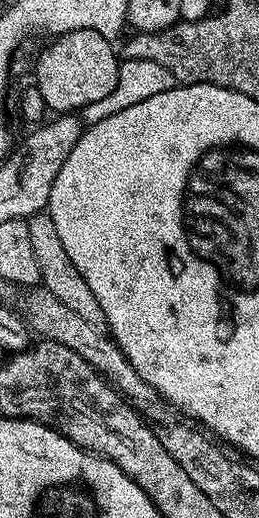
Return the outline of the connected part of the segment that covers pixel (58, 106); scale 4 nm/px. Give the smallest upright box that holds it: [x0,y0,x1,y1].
[34,29,120,113]

